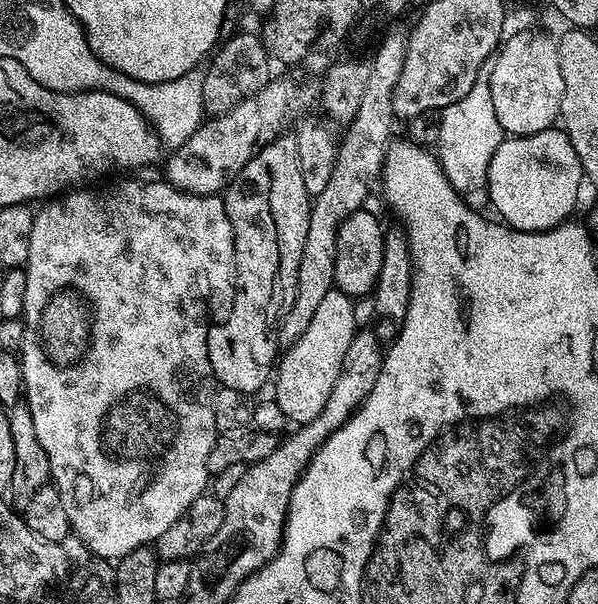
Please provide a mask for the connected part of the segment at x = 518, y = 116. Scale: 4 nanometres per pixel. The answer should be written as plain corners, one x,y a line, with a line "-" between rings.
539,28
511,32
493,60
491,95
503,132
511,136
537,134
558,120
565,94
557,40

